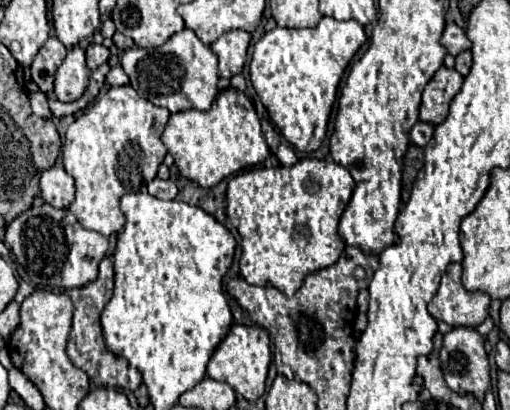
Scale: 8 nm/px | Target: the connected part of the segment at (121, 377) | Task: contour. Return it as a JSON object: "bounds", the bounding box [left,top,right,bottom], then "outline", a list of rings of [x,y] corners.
{"bounds":[66,258,142,391],"outline":[[[104,258],[100,262],[100,274],[98,274],[96,280],[92,280],[86,286],[80,286],[80,288],[66,290],[66,294],[74,302],[74,324],[72,324],[72,332],[70,332],[66,350],[68,350],[68,358],[72,360],[72,364],[76,368],[82,368],[94,384],[108,386],[108,388],[126,388],[129,378],[129,390],[135,391],[142,383],[142,375],[137,369],[128,366],[126,360],[122,360],[122,358],[114,356],[112,352],[108,352],[108,348],[104,344],[104,336],[102,336],[100,312],[106,306],[106,302],[110,300],[112,288],[114,288],[112,260]]]}

